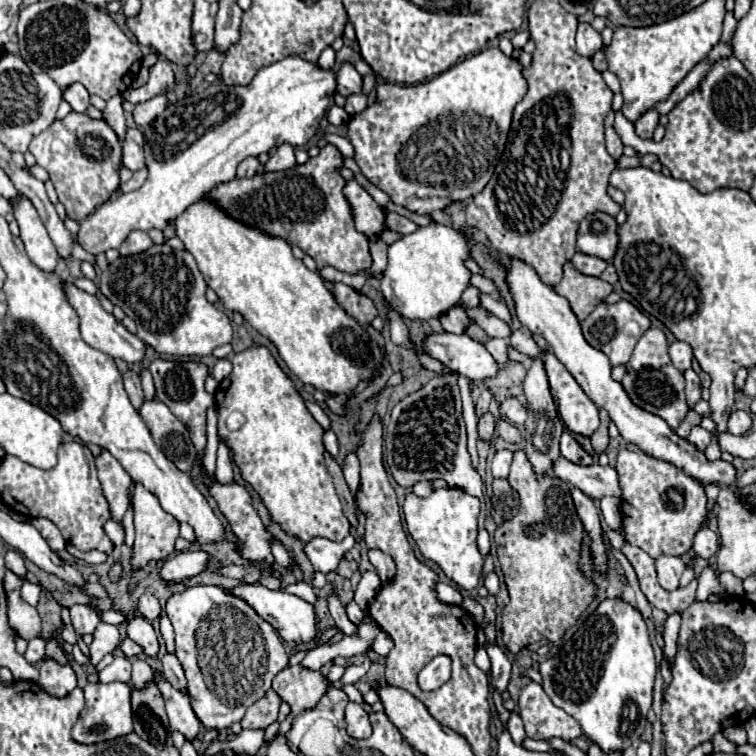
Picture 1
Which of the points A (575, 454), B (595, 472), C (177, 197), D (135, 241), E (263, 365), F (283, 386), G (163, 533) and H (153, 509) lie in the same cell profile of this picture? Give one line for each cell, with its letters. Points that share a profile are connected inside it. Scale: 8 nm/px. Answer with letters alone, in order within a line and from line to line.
A
B
C
D
E F
G H

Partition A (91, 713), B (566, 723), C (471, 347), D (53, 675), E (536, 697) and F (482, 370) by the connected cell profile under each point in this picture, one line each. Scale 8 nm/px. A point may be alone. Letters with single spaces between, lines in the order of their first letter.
A
B E
C F
D

